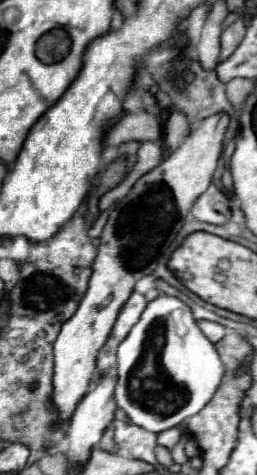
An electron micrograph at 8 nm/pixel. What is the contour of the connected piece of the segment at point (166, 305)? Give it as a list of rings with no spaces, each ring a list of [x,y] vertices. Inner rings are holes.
[[[159,296],[147,304],[139,322],[117,348],[115,402],[131,424],[159,434],[195,416],[213,398],[221,378],[221,358],[197,328],[191,308],[179,298]]]

